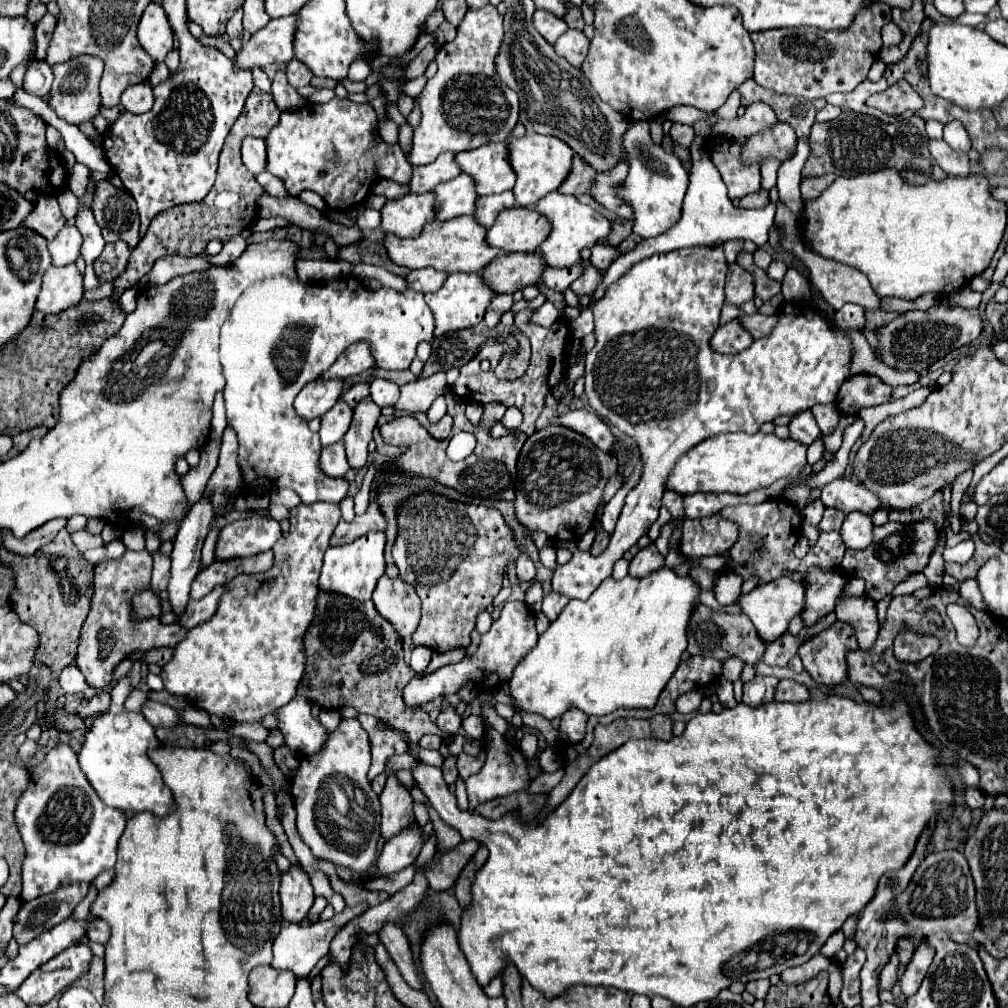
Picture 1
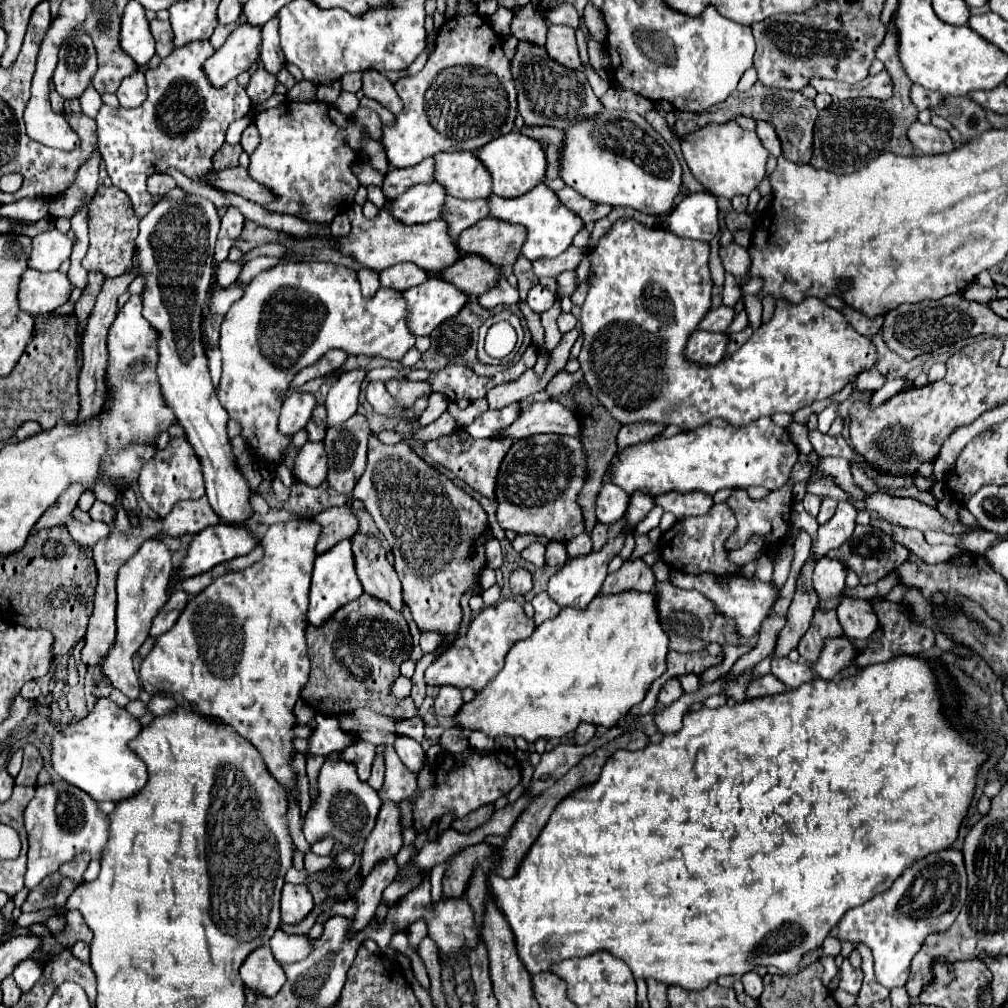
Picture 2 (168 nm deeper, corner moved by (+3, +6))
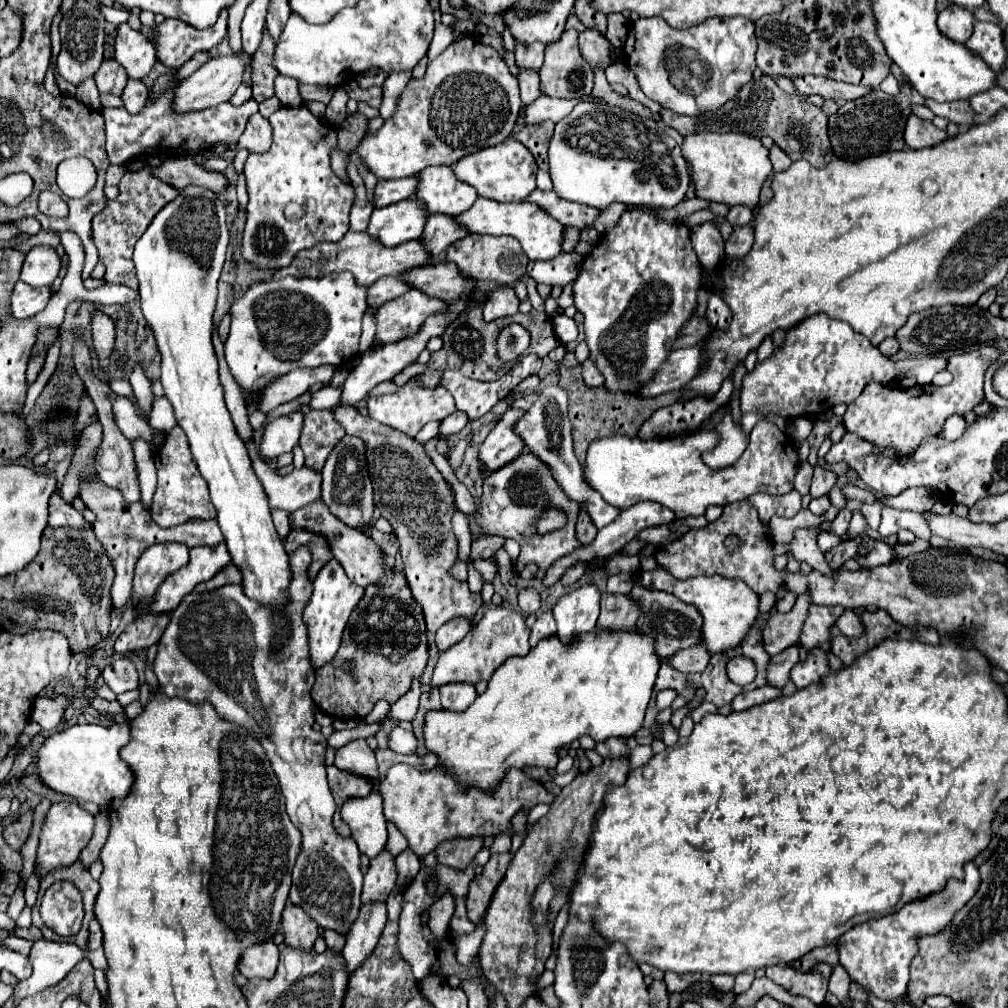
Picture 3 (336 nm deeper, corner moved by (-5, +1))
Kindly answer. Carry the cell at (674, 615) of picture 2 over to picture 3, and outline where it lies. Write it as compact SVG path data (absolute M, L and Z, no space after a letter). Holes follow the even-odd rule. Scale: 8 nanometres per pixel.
M638 580L634 582L630 598L636 600L640 604L640 608L642 608L642 614L636 620L634 630L638 634L654 638L654 650L656 650L656 654L662 660L668 658L668 656L672 656L678 650L684 650L684 648L700 644L700 638L702 638L702 634L700 634L700 626L702 626L700 618L702 616L700 616L700 612L694 606L688 606L682 600L678 600L676 596L666 594L666 592L646 590L646 588L640 586Z

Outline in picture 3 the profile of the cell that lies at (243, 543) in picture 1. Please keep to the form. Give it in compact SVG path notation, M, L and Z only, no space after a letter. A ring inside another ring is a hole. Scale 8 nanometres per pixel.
M226 544L218 546L194 546L190 548L190 562L180 568L178 572L172 572L164 584L160 584L160 590L156 590L156 596L148 604L148 614L168 614L172 612L180 600L194 590L196 584L210 580L216 572L220 572L224 566L228 566L230 554L226 550Z

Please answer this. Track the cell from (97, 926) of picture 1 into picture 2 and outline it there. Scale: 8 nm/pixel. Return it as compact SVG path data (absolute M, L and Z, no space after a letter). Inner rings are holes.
M68 911L66 913L66 929L56 935L58 943L62 943L64 947L70 947L70 943L82 939L86 943L92 941L92 929L84 923L84 917L80 915L80 911Z

